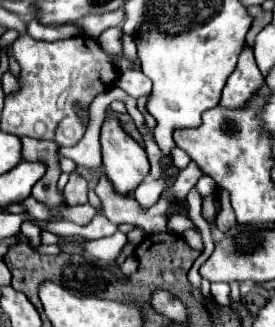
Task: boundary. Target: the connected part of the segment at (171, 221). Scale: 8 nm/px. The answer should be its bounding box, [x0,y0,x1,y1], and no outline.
[167,216,199,234]

